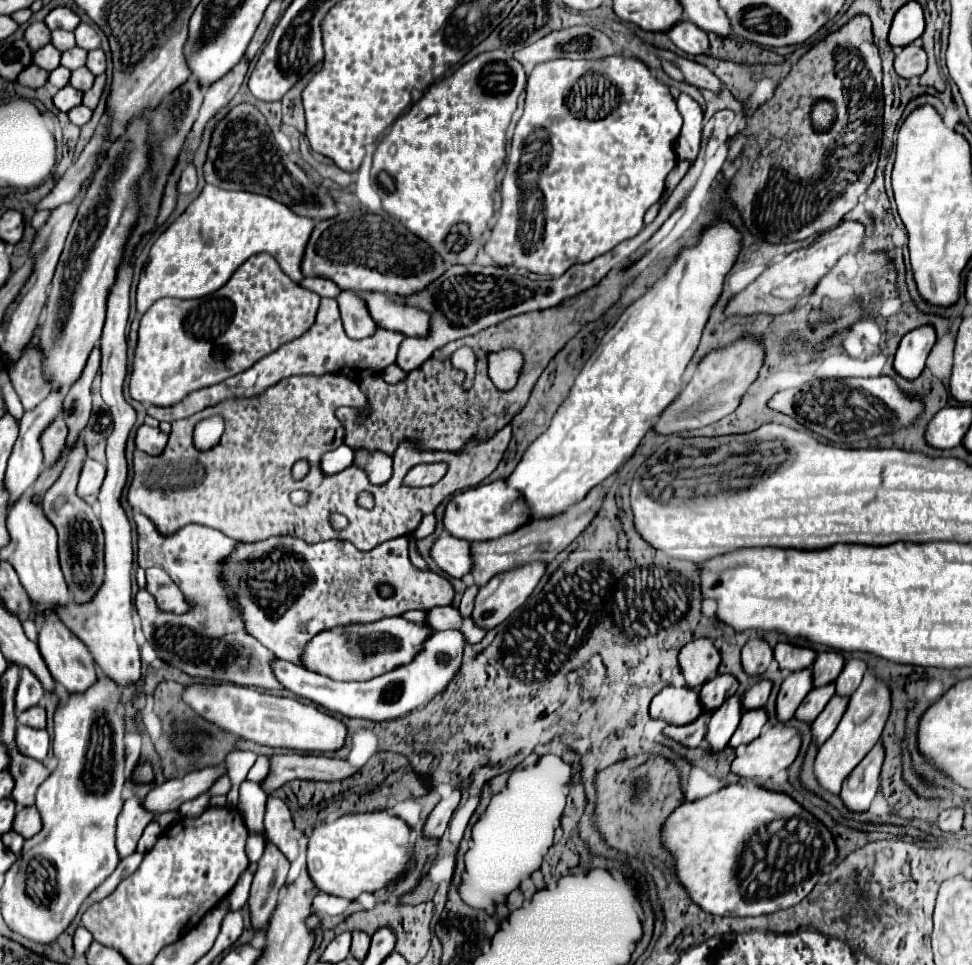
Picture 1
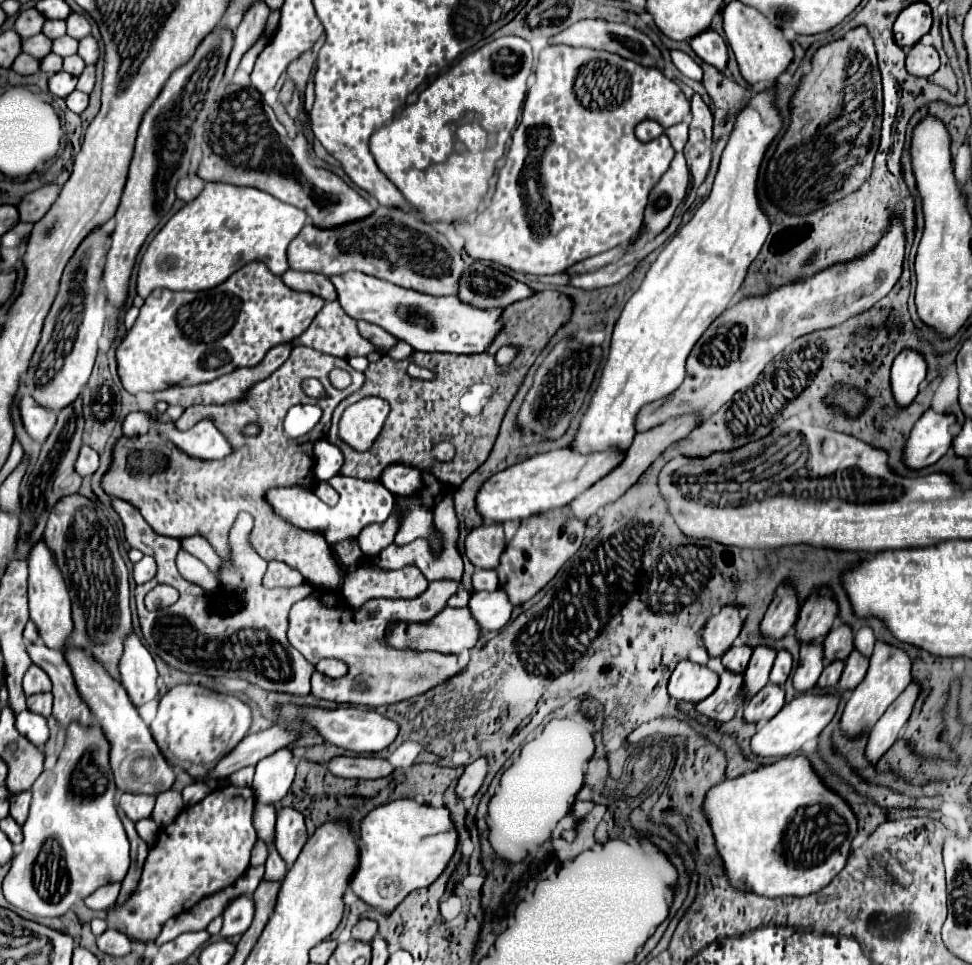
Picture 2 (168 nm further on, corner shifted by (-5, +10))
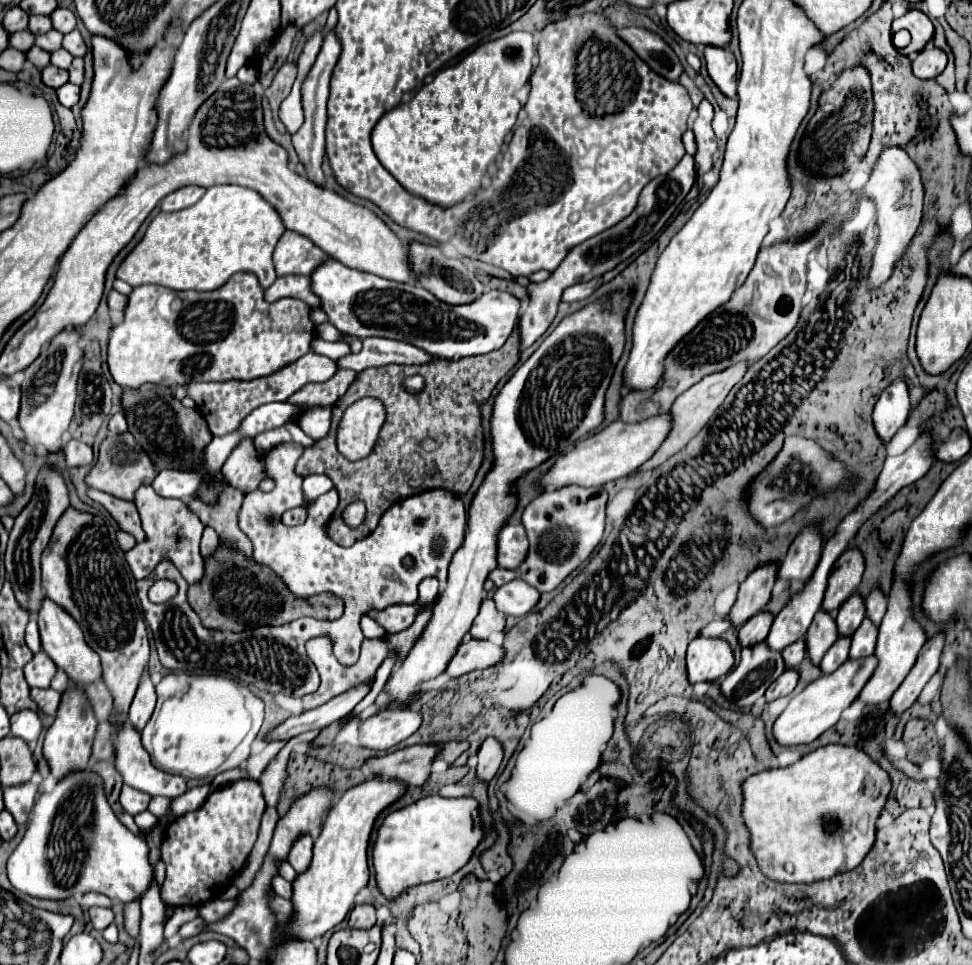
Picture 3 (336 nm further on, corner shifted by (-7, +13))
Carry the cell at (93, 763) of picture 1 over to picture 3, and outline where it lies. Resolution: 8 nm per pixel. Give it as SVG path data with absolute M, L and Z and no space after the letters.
M74 772L60 780L52 792L38 796L32 812L30 826L8 860L8 878L12 886L24 894L48 900L64 900L76 894L100 892L122 904L140 900L152 884L152 864L148 858L148 844L142 836L132 834L118 822L108 800L104 798L104 786L94 772Z

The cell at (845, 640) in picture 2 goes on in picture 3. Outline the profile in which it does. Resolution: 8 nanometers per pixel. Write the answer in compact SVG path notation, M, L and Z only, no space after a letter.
M854 592L838 610L836 614L836 624L838 624L838 632L840 636L852 636L856 632L856 628L862 624L864 620L864 598Z

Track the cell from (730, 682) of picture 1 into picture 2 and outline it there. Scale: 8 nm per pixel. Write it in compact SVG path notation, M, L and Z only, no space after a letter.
M746 645L732 647L732 649L728 649L722 655L722 665L730 673L744 673L746 671L746 665L750 661L750 655L752 655L752 649L746 647Z

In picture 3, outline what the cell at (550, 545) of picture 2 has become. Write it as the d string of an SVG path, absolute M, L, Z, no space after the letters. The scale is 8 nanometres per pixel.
M562 486L560 490L548 490L534 498L522 514L530 552L524 564L516 570L518 576L540 592L552 592L558 588L566 576L580 568L600 544L606 526L606 502L608 492L604 486Z

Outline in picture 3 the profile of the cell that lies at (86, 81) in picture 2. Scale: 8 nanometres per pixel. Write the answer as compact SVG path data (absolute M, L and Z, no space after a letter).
M74 58L74 60L72 60L72 66L68 68L68 74L70 74L68 80L70 80L72 84L78 84L78 86L80 86L80 84L82 84L82 78L84 78L84 62L82 62L80 58Z

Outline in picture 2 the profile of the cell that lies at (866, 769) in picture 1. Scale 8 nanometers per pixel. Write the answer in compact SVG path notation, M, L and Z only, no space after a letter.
M910 683L904 689L904 693L900 693L900 697L888 707L884 717L872 727L870 737L868 737L868 745L866 745L866 761L872 767L878 765L878 761L884 757L884 753L900 737L900 731L910 717L910 711L912 711L912 705L918 697L918 691L920 691L918 685Z

